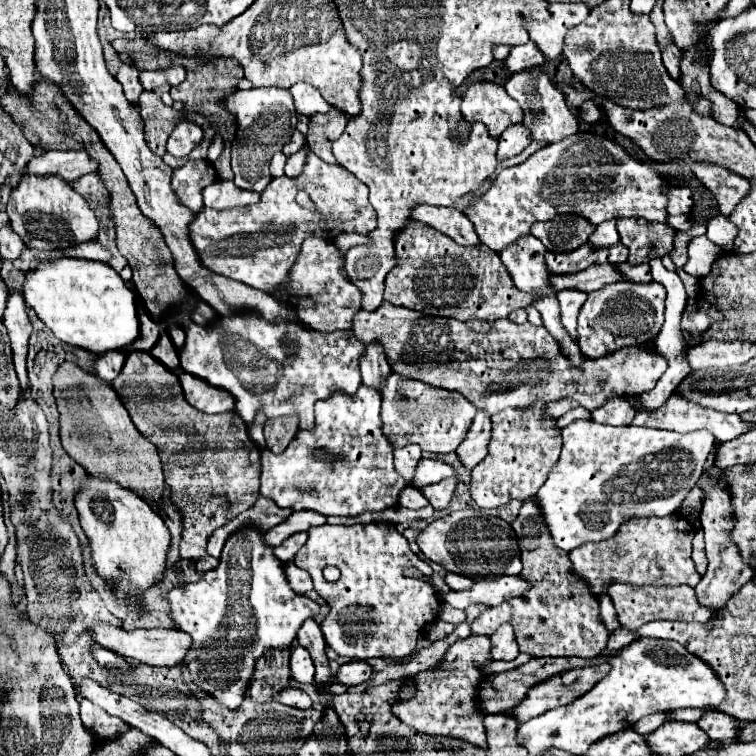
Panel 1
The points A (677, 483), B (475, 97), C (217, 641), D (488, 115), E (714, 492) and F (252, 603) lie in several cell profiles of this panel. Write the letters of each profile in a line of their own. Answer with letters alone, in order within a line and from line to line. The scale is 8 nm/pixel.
A
B D
C F
E

